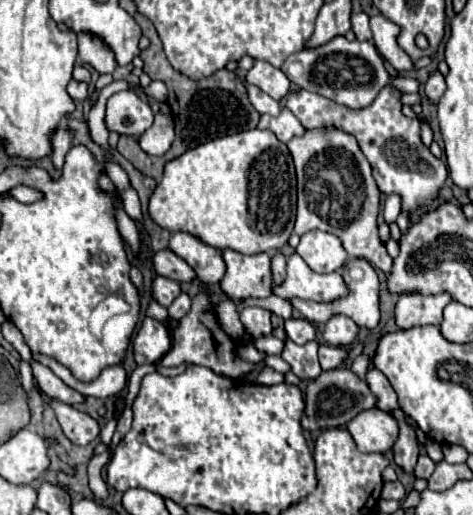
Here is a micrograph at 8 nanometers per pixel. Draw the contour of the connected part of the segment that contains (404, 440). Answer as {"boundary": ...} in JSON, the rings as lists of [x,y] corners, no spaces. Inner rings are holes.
{"boundary":[[[391,411],[391,415],[397,419],[401,435],[393,447],[395,453],[395,463],[403,467],[407,473],[413,473],[413,467],[419,457],[419,441],[415,435],[415,427],[407,423],[407,415],[403,411]]]}

